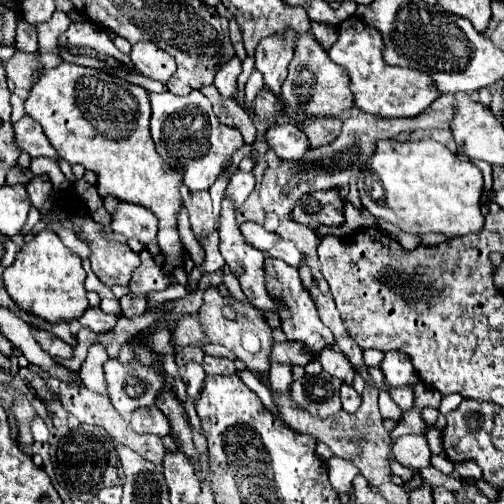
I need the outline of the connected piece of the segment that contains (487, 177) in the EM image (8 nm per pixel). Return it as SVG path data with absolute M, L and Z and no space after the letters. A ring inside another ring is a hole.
M473 160L473 164L483 172L483 196L481 196L481 204L485 204L487 200L487 194L491 190L491 166L483 160Z

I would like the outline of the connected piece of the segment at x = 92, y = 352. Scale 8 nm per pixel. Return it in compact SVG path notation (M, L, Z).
M93 344L89 348L89 354L79 370L79 376L83 380L83 384L89 386L89 390L95 390L95 392L103 392L107 394L107 384L105 384L105 376L103 376L103 364L107 360L107 352L105 352L105 346L103 344Z

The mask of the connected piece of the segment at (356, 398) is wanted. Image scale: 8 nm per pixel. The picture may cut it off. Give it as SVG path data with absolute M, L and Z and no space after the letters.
M343 384L341 386L341 402L343 402L345 412L357 412L357 408L361 406L361 394L357 394L353 390L353 386Z

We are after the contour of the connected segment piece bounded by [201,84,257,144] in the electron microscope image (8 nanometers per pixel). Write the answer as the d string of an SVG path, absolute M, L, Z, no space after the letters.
M203 86L201 92L209 98L209 102L213 104L213 112L217 114L217 118L227 124L227 126L235 126L241 134L243 134L243 142L247 144L253 144L255 138L257 138L257 130L255 130L255 124L251 120L251 116L239 108L233 100L229 98L223 98L221 94L217 94L217 90L211 86Z

